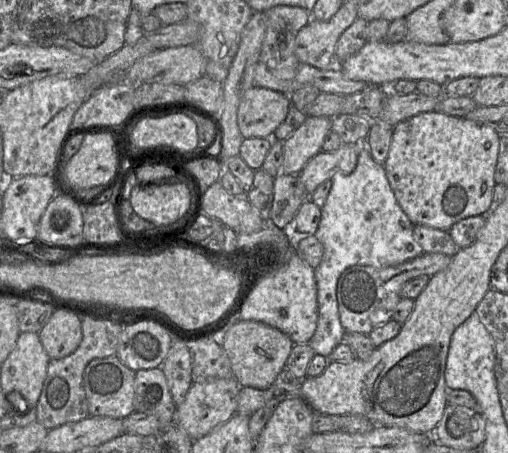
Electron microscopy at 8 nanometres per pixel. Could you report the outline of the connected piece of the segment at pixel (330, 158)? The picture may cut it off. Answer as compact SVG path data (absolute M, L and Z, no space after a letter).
M342 144L336 151L320 151L311 158L299 173L306 192L311 195L321 183L332 179L337 172L351 173L356 167L362 144Z

